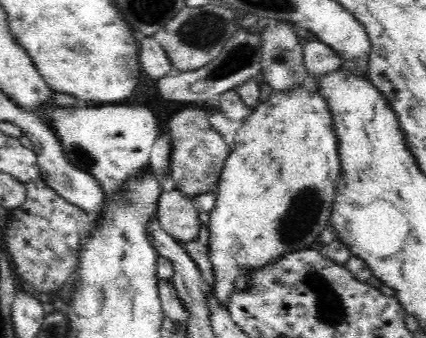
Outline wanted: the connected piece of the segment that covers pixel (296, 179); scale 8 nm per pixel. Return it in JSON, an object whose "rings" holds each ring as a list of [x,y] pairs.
{"rings":[[[301,86],[294,87],[294,90],[290,90],[290,92],[280,92],[279,90],[276,92],[274,90],[267,101],[256,106],[252,112],[252,116],[250,116],[250,120],[246,118],[246,122],[242,124],[242,128],[237,132],[238,134],[235,136],[236,146],[234,146],[234,150],[230,151],[228,158],[226,158],[224,168],[215,187],[214,208],[209,212],[209,221],[207,224],[209,228],[209,259],[211,260],[215,277],[212,291],[214,297],[218,297],[226,307],[228,307],[227,300],[229,296],[236,290],[234,288],[234,280],[238,276],[250,273],[255,268],[260,268],[260,266],[272,264],[278,258],[282,258],[284,254],[312,249],[312,244],[318,240],[321,232],[328,227],[328,222],[330,222],[330,208],[332,208],[332,202],[334,202],[336,184],[338,184],[338,179],[341,175],[339,143],[336,133],[334,133],[331,112],[326,99],[317,91],[308,91]]]}

